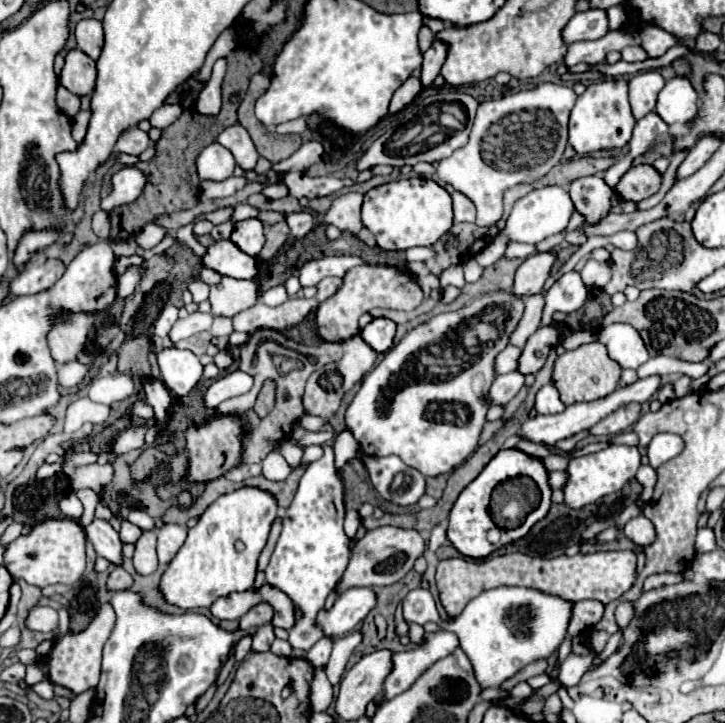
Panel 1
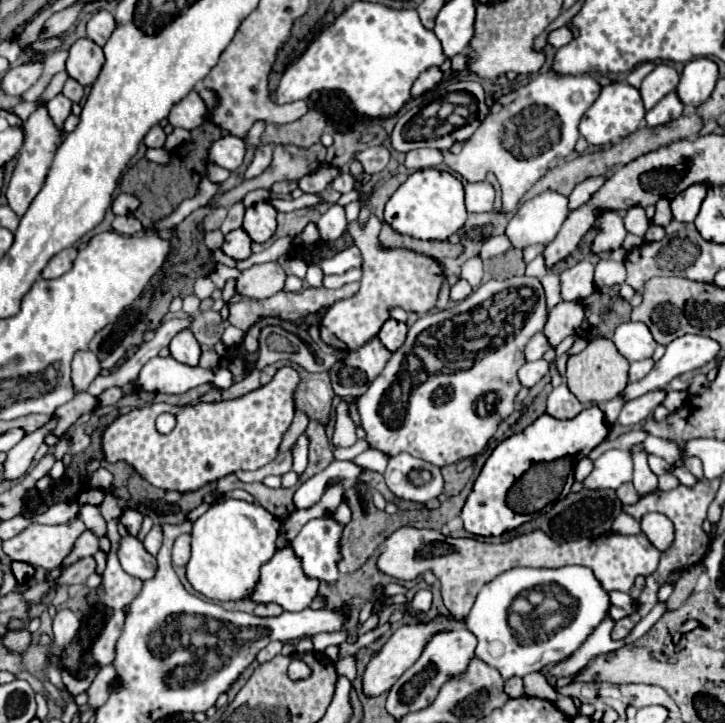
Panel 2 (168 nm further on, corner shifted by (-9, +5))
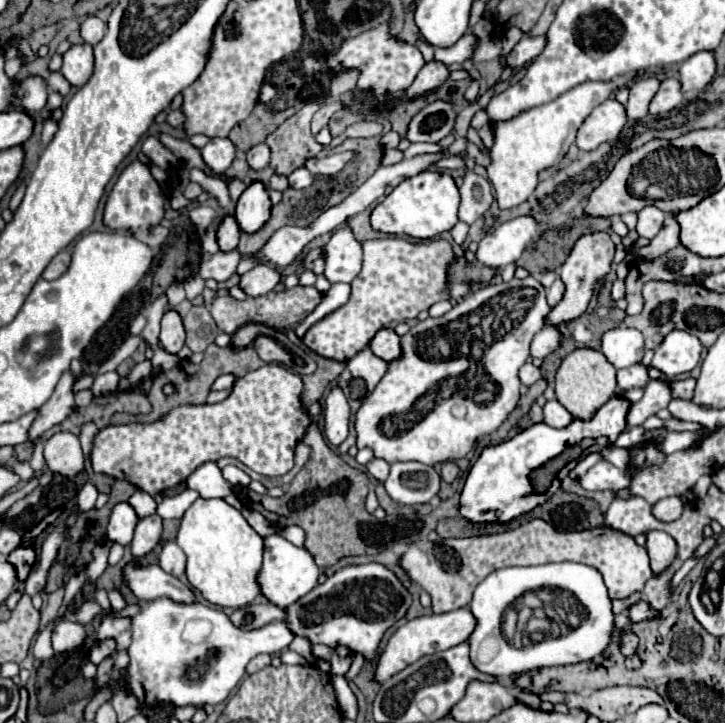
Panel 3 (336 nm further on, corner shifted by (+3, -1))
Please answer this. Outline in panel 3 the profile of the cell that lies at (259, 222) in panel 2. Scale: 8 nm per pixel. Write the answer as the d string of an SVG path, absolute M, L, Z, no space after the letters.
M252 182L244 192L242 196L238 198L238 204L236 204L236 220L240 224L240 228L244 232L256 232L260 230L266 220L270 218L270 196L268 196L268 190L262 182Z

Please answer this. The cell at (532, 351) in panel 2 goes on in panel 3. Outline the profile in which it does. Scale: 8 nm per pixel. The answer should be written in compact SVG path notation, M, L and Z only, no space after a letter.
M544 326L532 340L530 346L530 356L532 358L546 358L548 354L552 354L564 340L564 334L558 330L558 326Z

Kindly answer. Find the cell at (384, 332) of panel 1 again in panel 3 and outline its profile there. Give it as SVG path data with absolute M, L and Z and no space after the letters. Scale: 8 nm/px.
M382 328L376 332L376 336L372 338L370 342L370 348L372 352L386 360L386 362L392 362L396 358L400 358L402 354L402 348L400 348L400 336L392 330L392 328Z

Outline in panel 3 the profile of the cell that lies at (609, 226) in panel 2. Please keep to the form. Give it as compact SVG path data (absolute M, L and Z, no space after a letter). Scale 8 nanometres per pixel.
M592 232L588 238L578 238L574 248L570 250L566 262L560 266L560 278L566 284L566 294L558 306L554 306L548 314L548 324L562 324L582 316L588 308L590 298L594 296L594 286L602 276L610 272L610 264L614 258L614 242L610 240L608 232Z

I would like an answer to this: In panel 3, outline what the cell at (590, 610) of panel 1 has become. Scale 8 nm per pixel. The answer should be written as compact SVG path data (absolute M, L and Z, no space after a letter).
M642 600L642 602L638 602L638 604L634 604L634 606L630 608L630 620L632 620L632 622L654 620L654 618L658 618L658 616L660 616L660 612L654 610L646 600Z

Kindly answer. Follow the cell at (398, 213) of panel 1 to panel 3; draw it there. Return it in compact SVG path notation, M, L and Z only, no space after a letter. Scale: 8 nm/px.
M426 170L408 180L400 182L374 210L370 216L372 228L384 234L394 236L412 236L412 238L434 238L442 232L452 230L458 222L458 204L460 194L454 178L448 172Z

